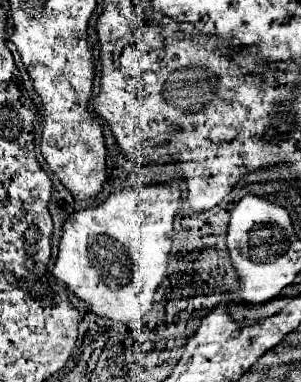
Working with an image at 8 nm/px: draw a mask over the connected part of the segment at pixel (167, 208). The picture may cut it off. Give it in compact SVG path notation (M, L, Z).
M153 182L143 188L121 188L111 192L99 206L89 206L75 212L63 224L59 242L59 256L53 266L53 276L73 290L95 314L113 318L117 322L141 320L153 306L153 294L165 278L173 220L181 204L181 190L177 182Z

